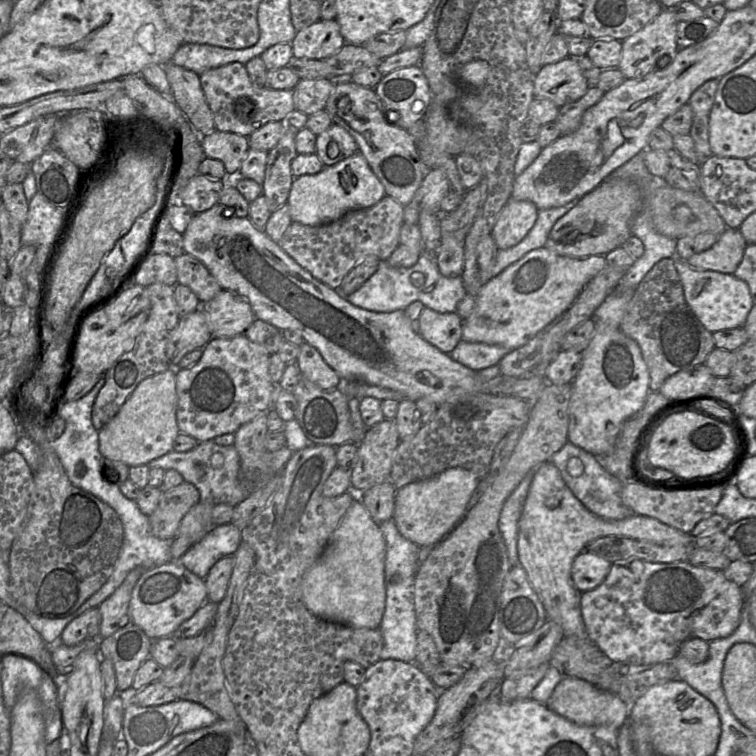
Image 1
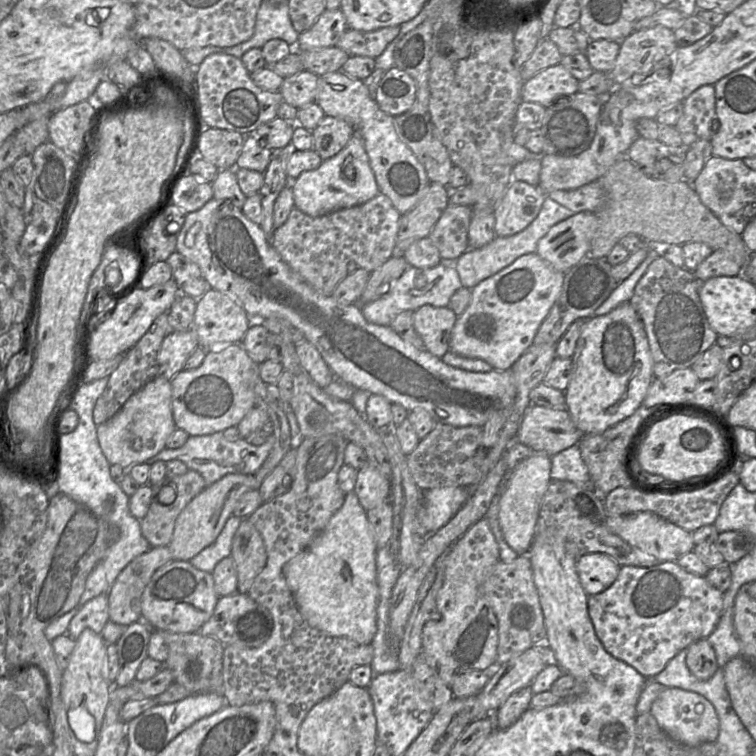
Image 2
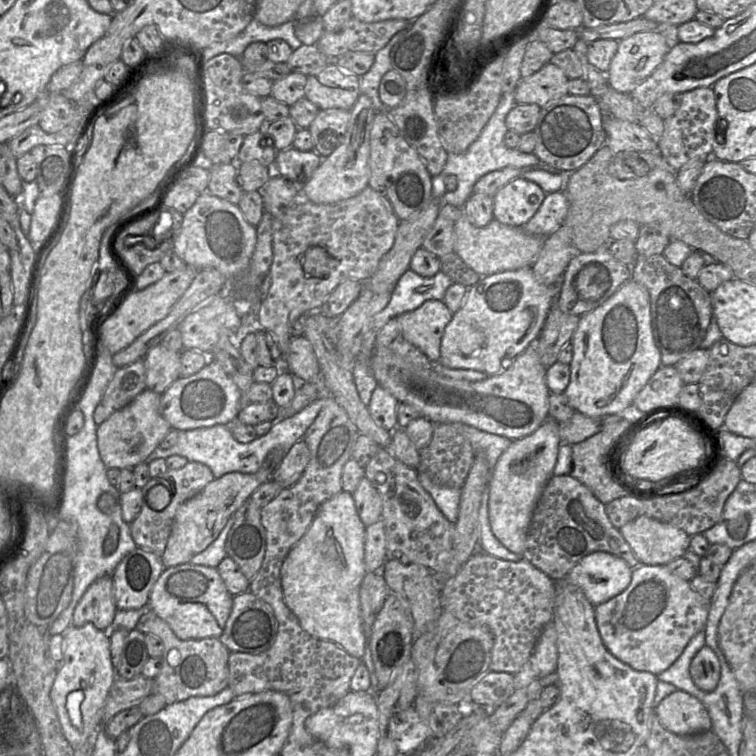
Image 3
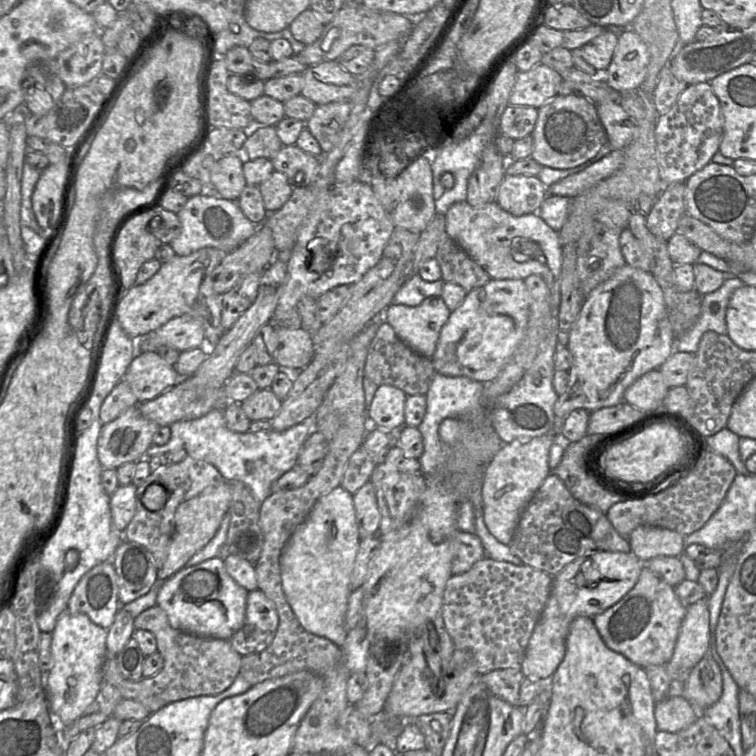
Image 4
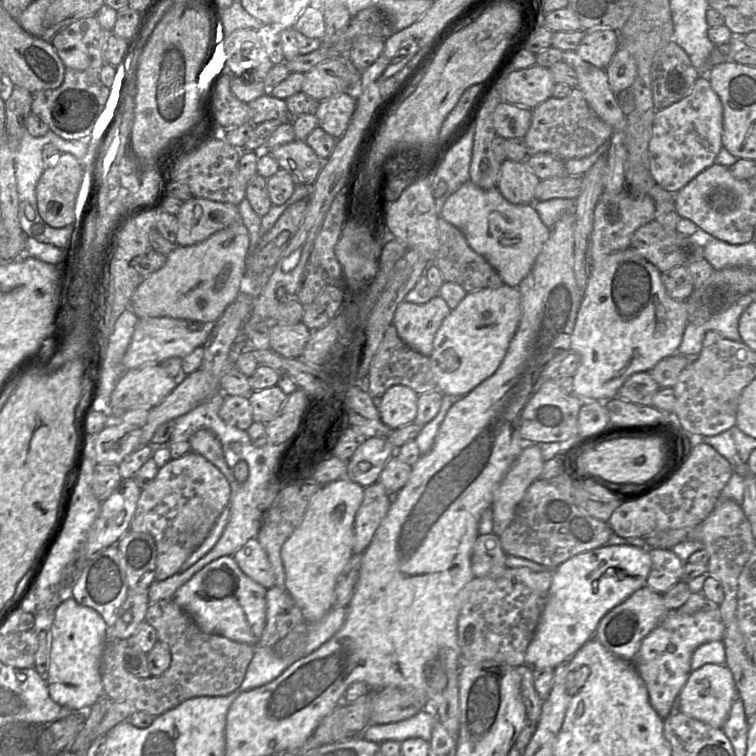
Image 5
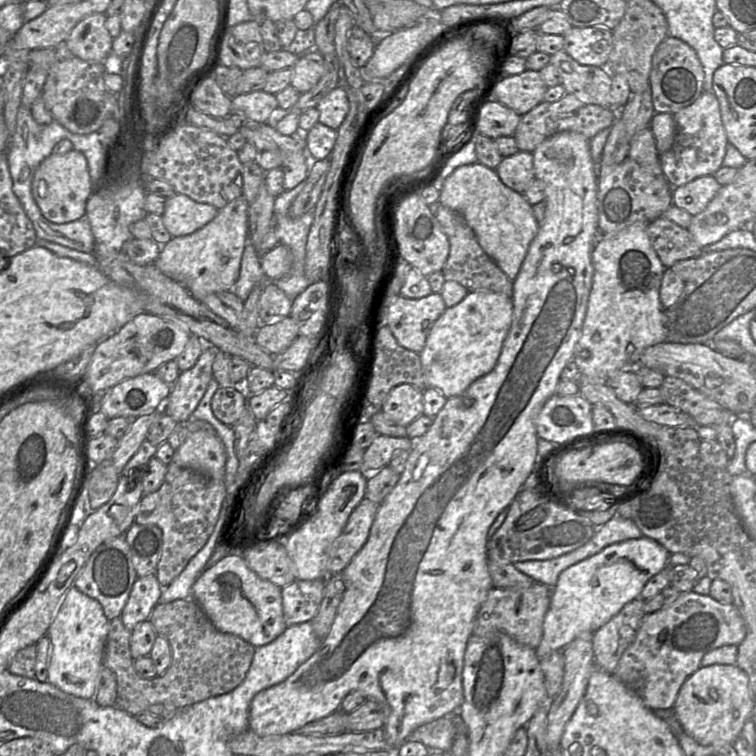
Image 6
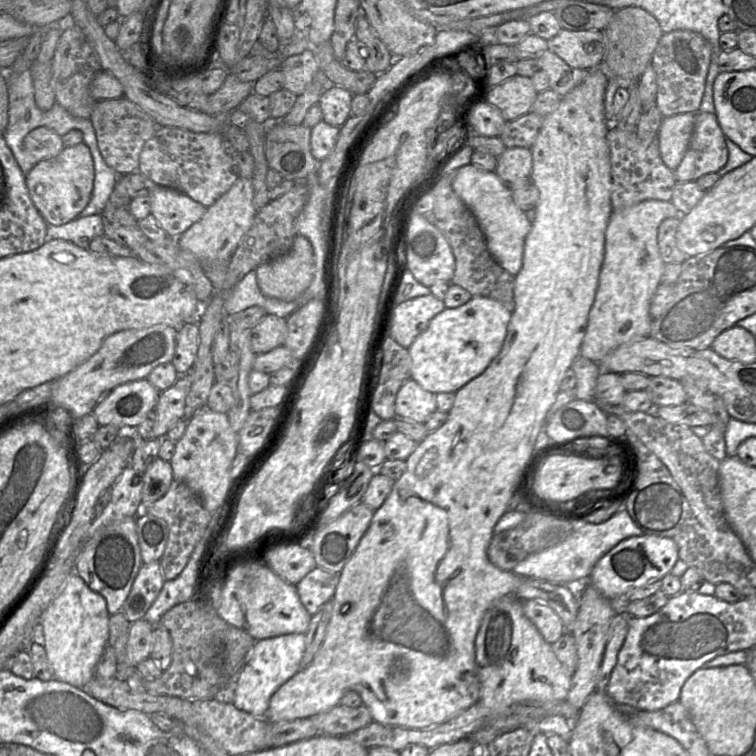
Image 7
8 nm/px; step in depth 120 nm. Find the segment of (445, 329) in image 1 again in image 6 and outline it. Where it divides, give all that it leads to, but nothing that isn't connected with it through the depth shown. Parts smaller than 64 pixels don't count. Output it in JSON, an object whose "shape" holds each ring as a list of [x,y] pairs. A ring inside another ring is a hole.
{"shape":[[[440,293],[420,299],[399,295],[387,311],[386,325],[404,348],[420,353],[436,320],[446,310]]]}

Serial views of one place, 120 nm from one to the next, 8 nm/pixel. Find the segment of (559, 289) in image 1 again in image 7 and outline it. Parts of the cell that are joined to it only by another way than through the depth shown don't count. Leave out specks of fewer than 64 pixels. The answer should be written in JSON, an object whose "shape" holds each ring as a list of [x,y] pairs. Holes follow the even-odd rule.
{"shape":[[[472,296],[467,303],[457,308],[445,307],[432,318],[426,330],[419,334],[408,348],[411,357],[411,378],[431,393],[456,393],[469,381],[482,374],[499,354],[511,315],[512,313],[500,302],[482,296]]]}

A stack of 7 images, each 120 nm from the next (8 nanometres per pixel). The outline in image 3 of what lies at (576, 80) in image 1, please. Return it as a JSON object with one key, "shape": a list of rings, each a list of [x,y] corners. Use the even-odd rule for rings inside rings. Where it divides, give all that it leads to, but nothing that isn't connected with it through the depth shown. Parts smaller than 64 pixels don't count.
{"shape":[[[551,61],[529,77],[522,78],[515,91],[519,104],[537,104],[541,108],[569,93],[569,78]]]}

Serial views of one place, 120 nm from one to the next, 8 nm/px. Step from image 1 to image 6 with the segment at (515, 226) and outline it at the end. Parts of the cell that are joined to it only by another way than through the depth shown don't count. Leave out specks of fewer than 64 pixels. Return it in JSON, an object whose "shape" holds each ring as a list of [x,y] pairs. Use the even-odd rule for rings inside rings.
{"shape":[[[518,151],[509,157],[503,158],[496,173],[504,185],[518,193],[524,193],[536,178],[531,152]]]}

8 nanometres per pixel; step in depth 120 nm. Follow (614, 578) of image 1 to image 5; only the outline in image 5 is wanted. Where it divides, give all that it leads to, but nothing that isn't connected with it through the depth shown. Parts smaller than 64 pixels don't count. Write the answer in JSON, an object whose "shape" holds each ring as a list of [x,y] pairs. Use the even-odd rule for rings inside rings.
{"shape":[[[645,586],[606,613],[599,621],[594,637],[619,658],[632,661],[643,638],[660,623],[667,612],[662,594]]]}

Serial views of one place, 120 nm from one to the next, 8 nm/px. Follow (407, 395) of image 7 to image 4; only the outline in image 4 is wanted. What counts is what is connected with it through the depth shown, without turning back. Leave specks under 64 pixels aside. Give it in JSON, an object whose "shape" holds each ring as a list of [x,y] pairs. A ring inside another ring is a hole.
{"shape":[[[378,386],[370,407],[370,426],[387,431],[399,431],[405,425],[404,407],[407,395],[394,386]]]}

